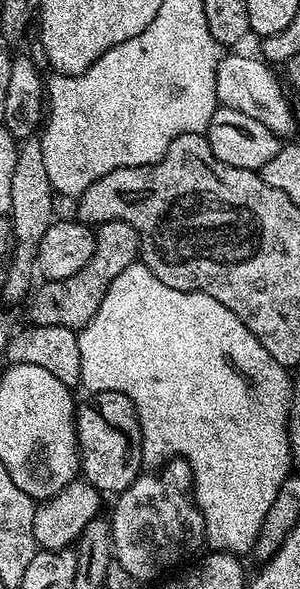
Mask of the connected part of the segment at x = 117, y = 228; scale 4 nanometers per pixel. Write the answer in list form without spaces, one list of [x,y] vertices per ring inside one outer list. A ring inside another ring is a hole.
[[[107,221],[96,228],[97,244],[95,253],[91,253],[91,261],[79,269],[79,273],[71,273],[71,277],[50,279],[42,282],[41,288],[32,292],[29,303],[28,322],[34,327],[39,325],[59,325],[75,332],[88,325],[91,317],[99,313],[99,305],[103,305],[103,297],[107,289],[111,289],[111,281],[123,273],[133,263],[138,262],[141,250],[141,237],[137,230],[127,221]]]

